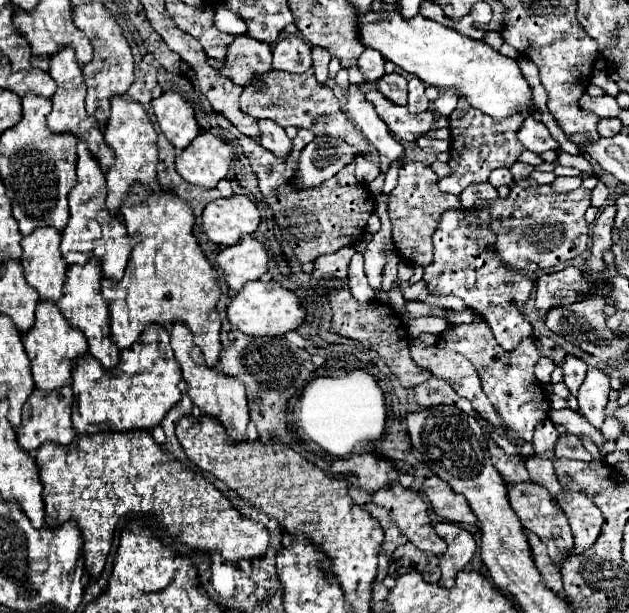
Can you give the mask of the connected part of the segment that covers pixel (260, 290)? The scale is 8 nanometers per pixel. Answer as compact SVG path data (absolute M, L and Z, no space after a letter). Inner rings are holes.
M250 281L244 289L230 301L228 305L228 319L230 323L246 335L252 337L278 337L288 331L298 329L306 317L306 309L302 307L300 299L288 291L286 287L278 285L276 281Z

